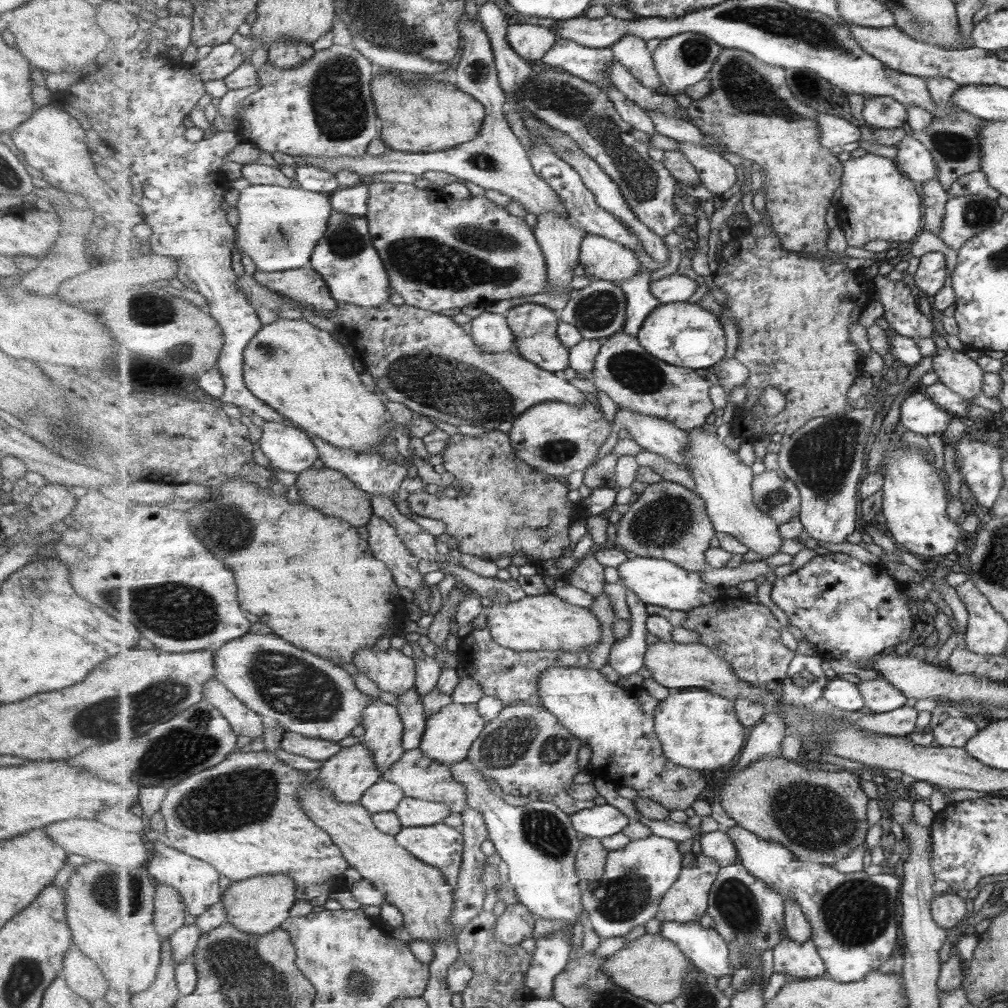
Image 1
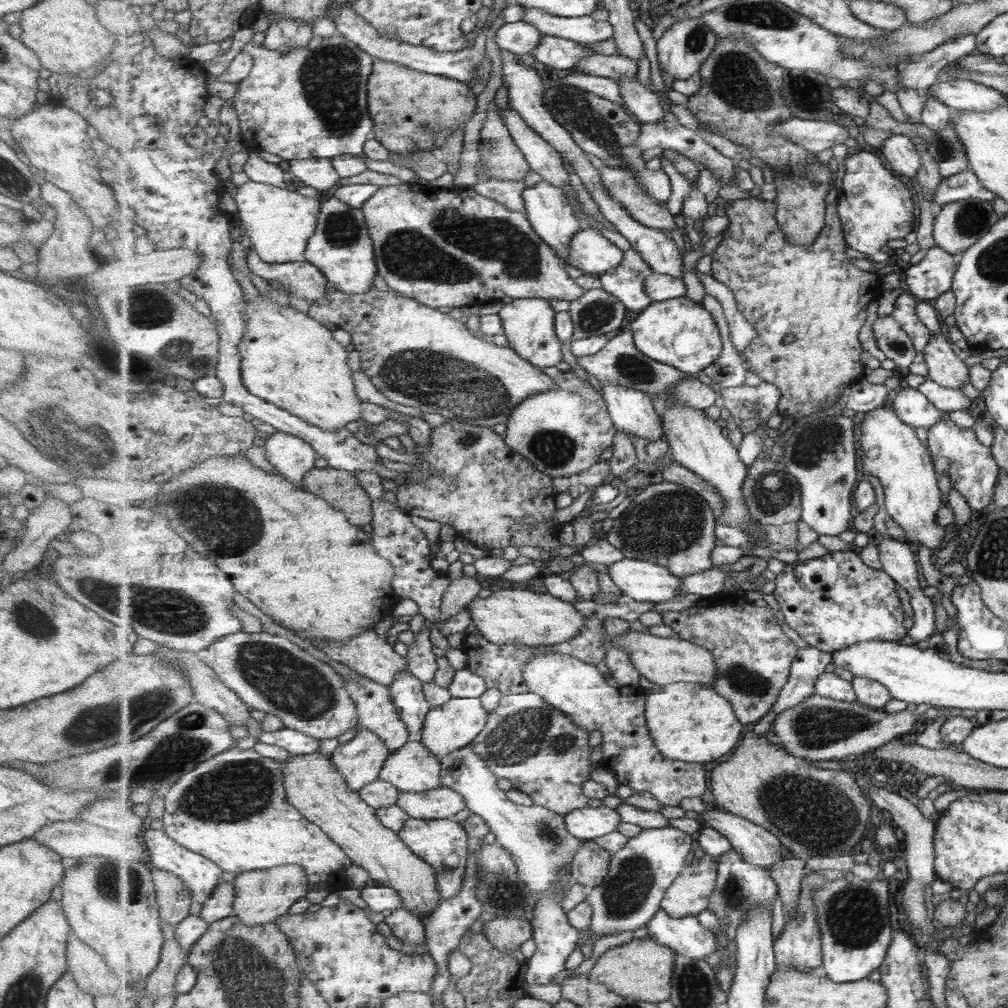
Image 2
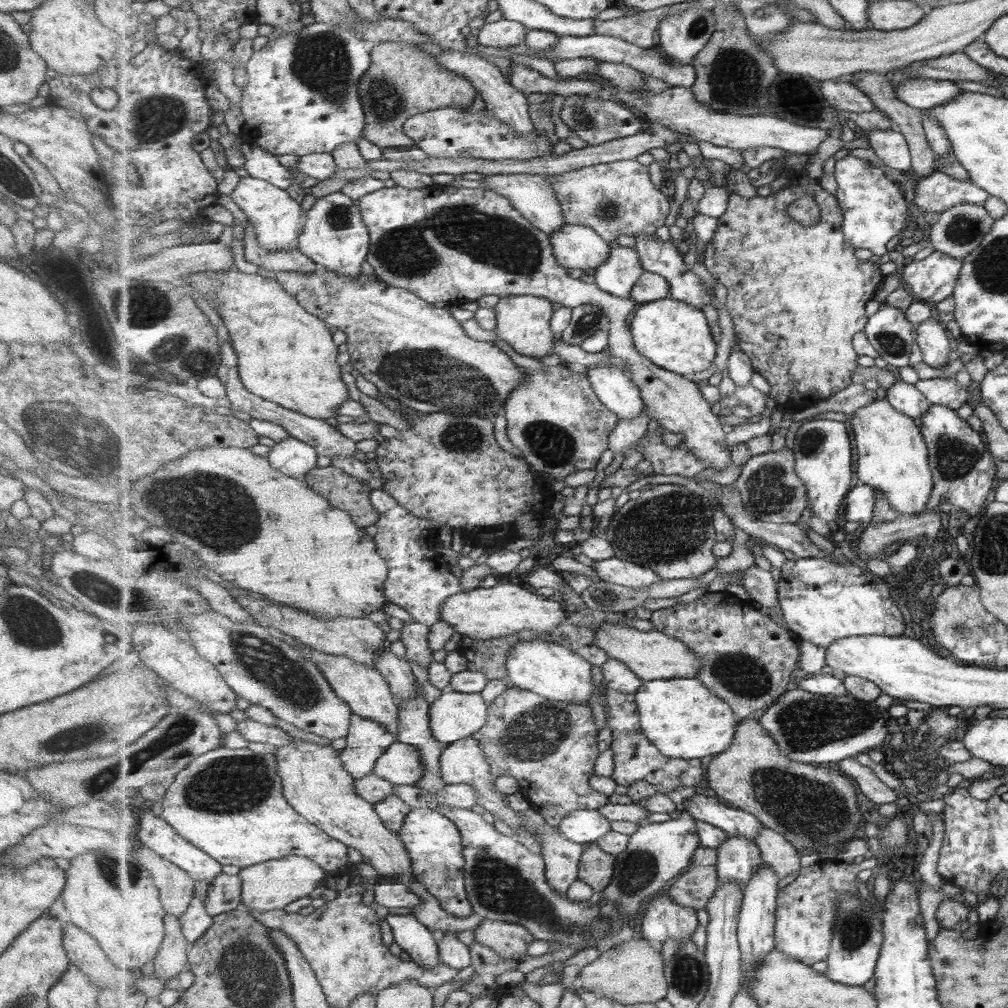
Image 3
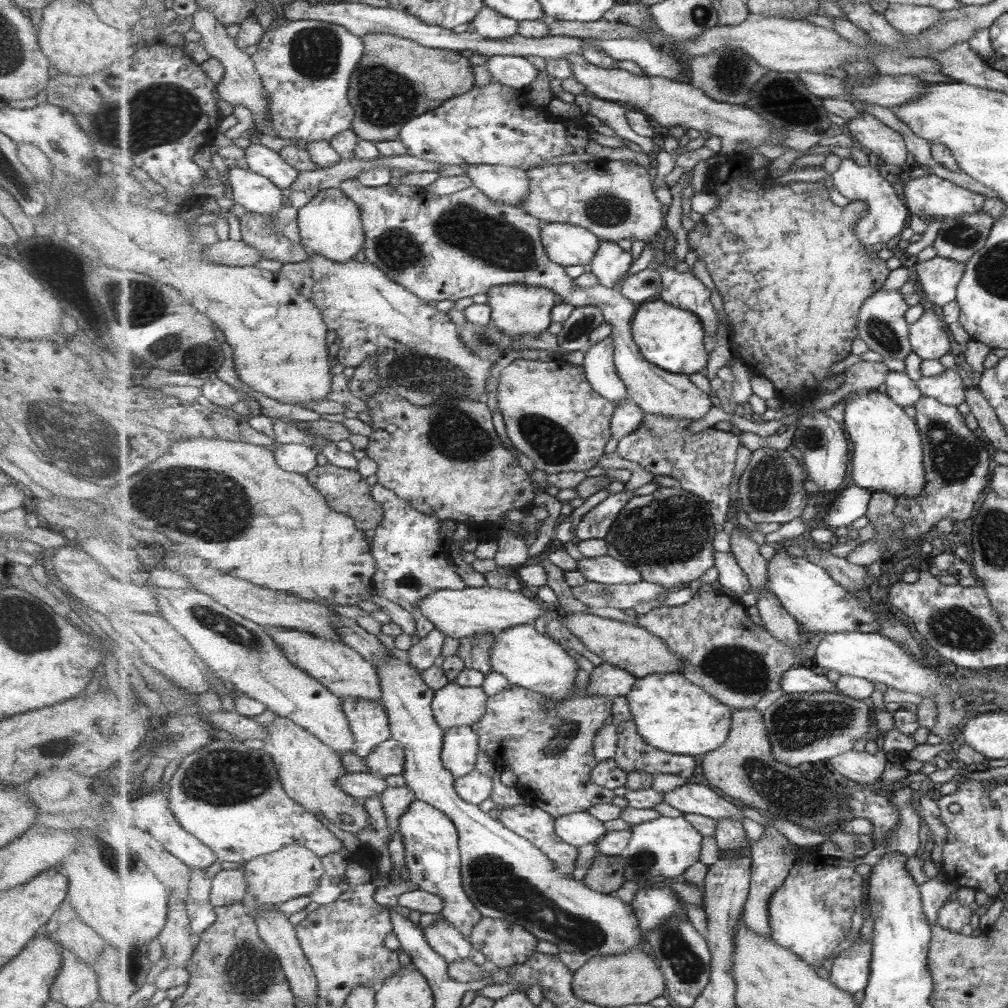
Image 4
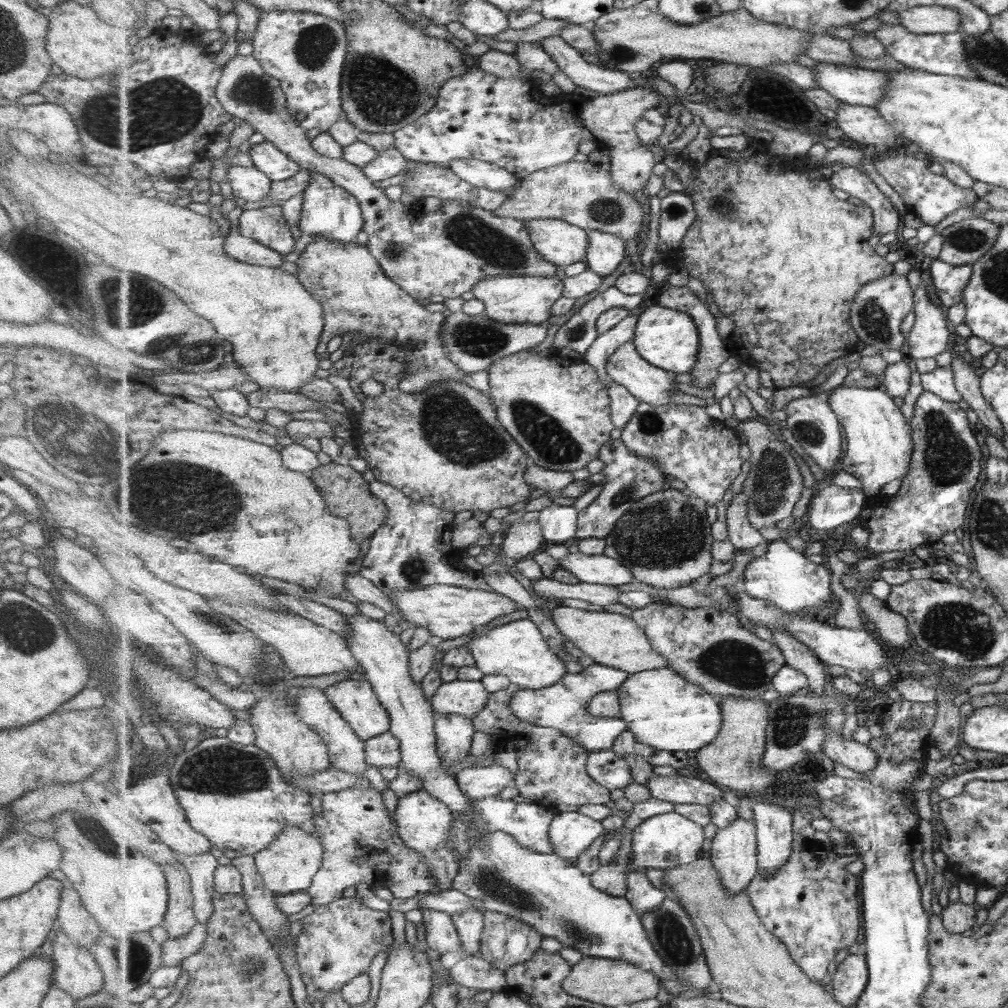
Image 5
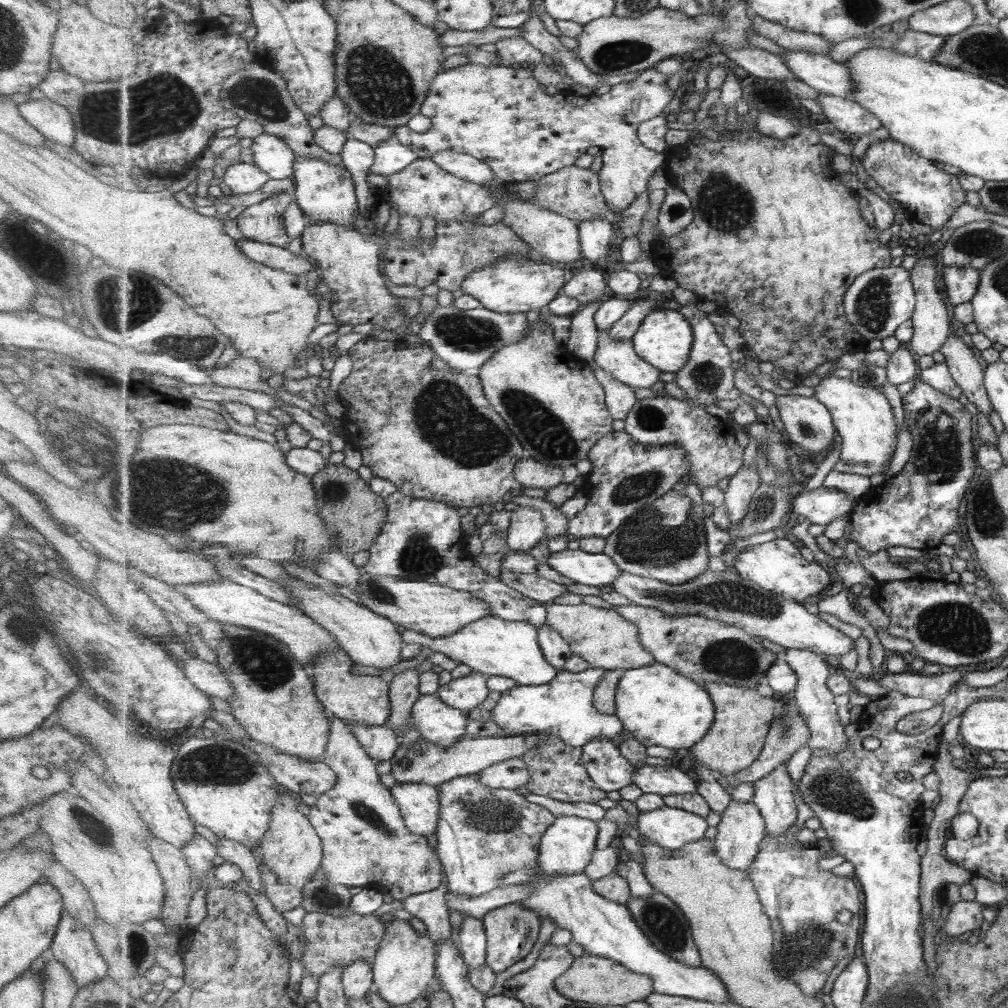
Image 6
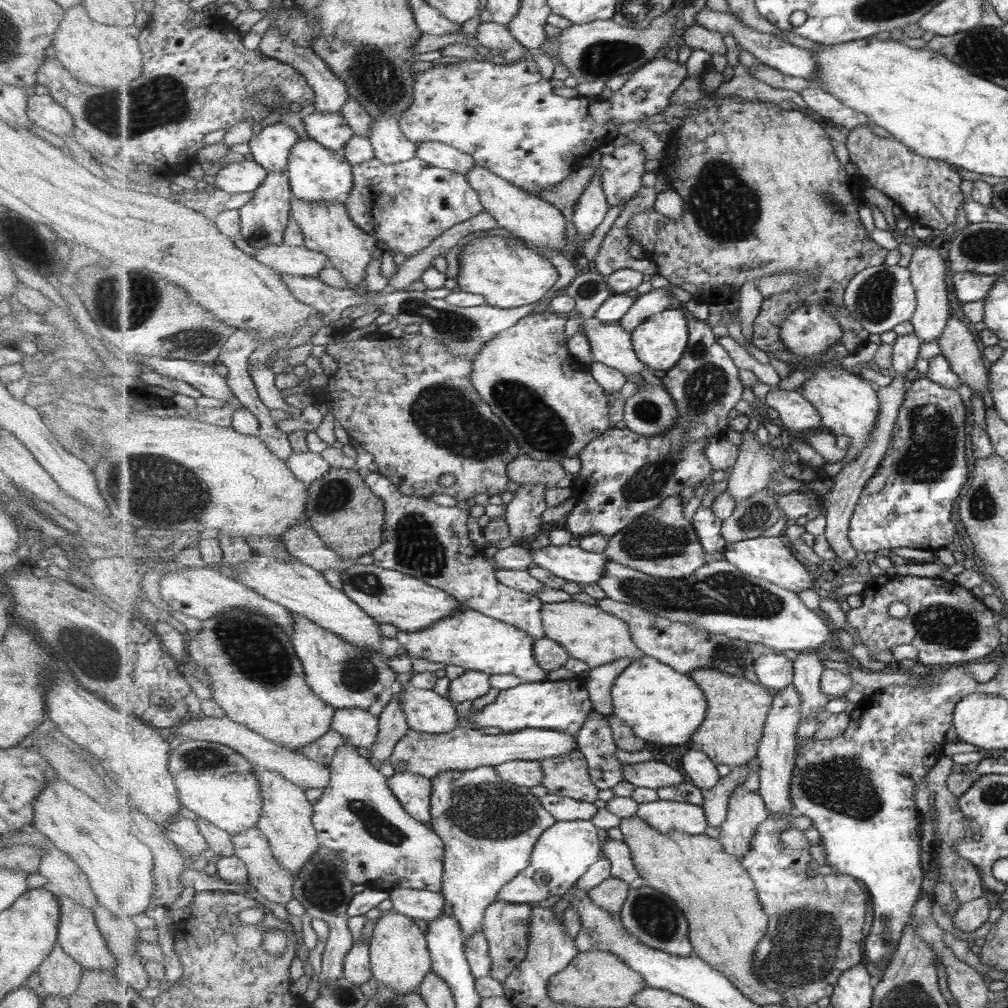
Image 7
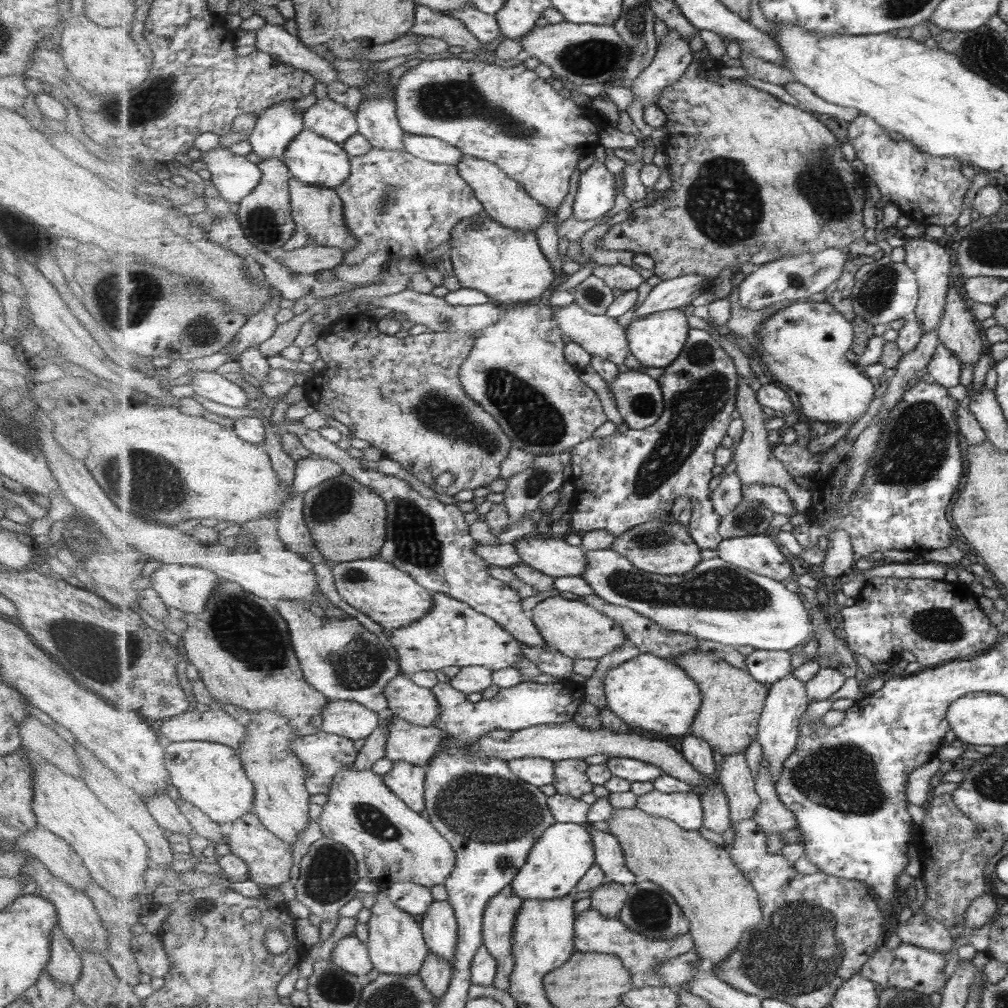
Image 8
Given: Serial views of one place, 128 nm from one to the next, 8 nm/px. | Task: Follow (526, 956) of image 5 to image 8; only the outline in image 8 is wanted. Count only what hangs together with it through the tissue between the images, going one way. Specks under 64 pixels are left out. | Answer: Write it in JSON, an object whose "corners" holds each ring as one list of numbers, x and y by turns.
{"corners":[[509,884,489,900,484,912,484,946,497,959,497,976,494,985,503,990,511,988,510,976,515,968,513,930,521,906,523,899,513,892,513,884]]}

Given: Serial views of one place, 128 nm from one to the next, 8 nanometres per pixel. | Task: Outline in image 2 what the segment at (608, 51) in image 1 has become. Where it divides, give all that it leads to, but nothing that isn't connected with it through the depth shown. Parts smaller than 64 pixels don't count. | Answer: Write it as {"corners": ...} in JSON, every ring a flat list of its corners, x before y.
{"corners":[[543,34,541,44,533,48,532,56,551,70,569,70,569,68,574,70,577,62,593,54,595,54,593,49,578,42]]}

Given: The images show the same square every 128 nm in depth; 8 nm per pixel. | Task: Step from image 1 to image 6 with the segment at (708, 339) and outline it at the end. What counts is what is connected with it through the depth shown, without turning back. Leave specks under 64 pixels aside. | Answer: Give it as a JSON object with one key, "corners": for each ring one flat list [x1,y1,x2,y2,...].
{"corners":[[657,308,645,317,632,341,641,359,648,361,662,372,677,373,683,371,690,362,694,342,693,325,678,309]]}

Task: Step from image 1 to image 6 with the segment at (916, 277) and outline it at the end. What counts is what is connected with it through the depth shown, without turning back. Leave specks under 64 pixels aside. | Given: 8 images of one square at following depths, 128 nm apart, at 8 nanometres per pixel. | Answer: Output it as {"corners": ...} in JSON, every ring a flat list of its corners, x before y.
{"corners":[[944,265,943,276,945,276,946,293,951,303,956,306,973,300,981,281,979,269]]}

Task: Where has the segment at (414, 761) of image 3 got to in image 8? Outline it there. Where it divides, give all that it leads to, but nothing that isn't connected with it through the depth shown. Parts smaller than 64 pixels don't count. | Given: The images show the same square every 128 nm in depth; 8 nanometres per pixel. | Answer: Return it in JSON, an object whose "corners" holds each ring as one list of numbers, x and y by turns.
{"corners":[[330,700,322,718,323,731,363,740,381,724,382,714,355,702]]}

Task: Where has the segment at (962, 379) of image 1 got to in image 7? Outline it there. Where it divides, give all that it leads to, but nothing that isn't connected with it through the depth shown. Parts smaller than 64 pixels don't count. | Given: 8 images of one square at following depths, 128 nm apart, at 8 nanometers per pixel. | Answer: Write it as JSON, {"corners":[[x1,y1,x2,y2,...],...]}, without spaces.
{"corners":[[925,245,914,248,908,267,911,269,912,283,918,296,918,307,911,319,915,327,915,334,925,344,938,342,951,317,951,300,949,300,949,290,947,290,947,282,945,282,947,280,947,262,939,254,937,248]]}

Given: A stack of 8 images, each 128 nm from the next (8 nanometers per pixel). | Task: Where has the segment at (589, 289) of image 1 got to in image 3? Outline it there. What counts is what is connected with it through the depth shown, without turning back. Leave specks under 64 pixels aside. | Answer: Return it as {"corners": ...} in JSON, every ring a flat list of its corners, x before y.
{"corners":[[587,303,573,308,571,324,561,336,565,343,577,346,598,330,605,329,609,329,609,317,603,308]]}

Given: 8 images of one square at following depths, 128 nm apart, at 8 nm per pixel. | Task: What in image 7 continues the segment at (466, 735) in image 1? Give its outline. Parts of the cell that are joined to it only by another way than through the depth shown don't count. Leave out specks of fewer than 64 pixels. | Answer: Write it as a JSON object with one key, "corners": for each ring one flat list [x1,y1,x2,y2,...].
{"corners":[[467,671,450,682,448,698,456,705,486,696,492,690,492,677,485,672]]}

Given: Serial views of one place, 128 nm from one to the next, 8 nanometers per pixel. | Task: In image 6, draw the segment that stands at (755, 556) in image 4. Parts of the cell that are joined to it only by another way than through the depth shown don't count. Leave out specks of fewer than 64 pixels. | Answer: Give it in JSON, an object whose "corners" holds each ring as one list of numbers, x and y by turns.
{"corners":[[755,463,745,465,735,476,731,476,724,492,724,505,729,512,731,522,739,522,747,516,754,494,761,485,761,478]]}

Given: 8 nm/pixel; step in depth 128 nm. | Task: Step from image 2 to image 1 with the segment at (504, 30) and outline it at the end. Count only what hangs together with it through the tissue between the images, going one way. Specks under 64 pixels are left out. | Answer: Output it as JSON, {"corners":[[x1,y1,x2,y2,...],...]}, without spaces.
{"corners":[[519,22,509,26,507,36,511,47,525,60,542,60,559,37,553,29]]}

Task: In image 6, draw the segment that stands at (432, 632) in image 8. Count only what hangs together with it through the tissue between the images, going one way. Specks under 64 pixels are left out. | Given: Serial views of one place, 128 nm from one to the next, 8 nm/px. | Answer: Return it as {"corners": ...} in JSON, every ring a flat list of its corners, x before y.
{"corners":[[490,615,461,628,459,633,439,639,407,629,402,636,405,643,419,643,433,652,441,652,453,660,459,660,459,664,469,665,487,678,507,676,516,680,517,685,540,686,551,683,559,674,559,670,545,658,538,640,538,629,529,622,509,622]]}

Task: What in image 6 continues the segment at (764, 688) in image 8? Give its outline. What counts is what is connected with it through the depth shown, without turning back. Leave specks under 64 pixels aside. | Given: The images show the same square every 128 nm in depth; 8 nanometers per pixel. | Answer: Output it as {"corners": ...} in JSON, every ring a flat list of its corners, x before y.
{"corners":[[709,682,705,688,716,705,716,720,705,738,697,742,690,751,696,760,713,768,716,774,720,773,731,779,751,767,764,750,776,718,776,709,781,706,781,698,777,695,765,698,755,688,743,688,723,682]]}

